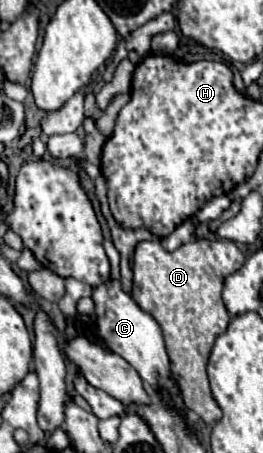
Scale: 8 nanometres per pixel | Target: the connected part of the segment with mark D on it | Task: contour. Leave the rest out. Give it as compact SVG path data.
M194 238L193 242L167 252L159 242L139 242L133 256L133 300L149 312L163 330L171 372L183 392L185 406L197 412L207 424L221 418L221 408L211 396L207 380L207 358L217 334L229 326L229 312L221 300L223 280L241 268L243 252L231 240Z

